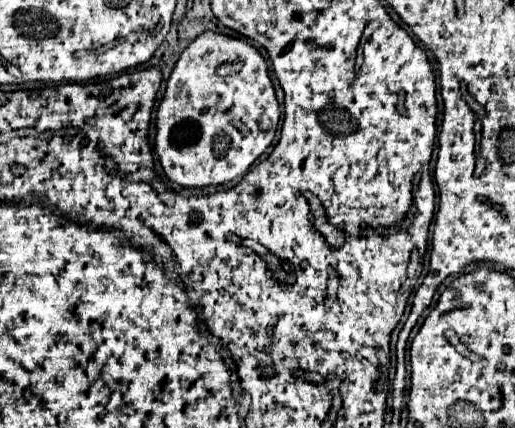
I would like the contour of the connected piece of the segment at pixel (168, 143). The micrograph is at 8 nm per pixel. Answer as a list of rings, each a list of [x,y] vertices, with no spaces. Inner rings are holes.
[[[206,31],[181,52],[167,80],[167,88],[163,92],[156,115],[155,154],[161,162],[167,180],[183,188],[207,188],[243,176],[249,170],[249,166],[267,150],[277,132],[279,104],[267,74],[266,61],[259,51],[241,38]],[[225,62],[237,64],[241,71],[228,76],[219,76],[217,66]]]

